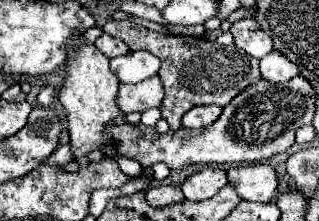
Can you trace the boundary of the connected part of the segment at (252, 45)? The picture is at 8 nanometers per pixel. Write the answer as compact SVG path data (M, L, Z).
M245 18L241 22L233 23L229 31L237 48L245 50L253 58L261 59L273 50L271 36L265 34L253 18Z

